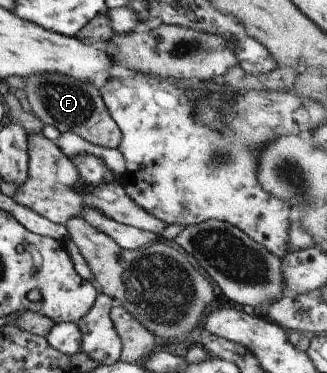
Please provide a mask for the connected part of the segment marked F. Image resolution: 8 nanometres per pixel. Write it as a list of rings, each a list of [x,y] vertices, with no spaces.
[[[34,74],[23,78],[24,92],[30,111],[38,120],[42,120],[44,127],[54,126],[60,132],[71,131],[91,144],[110,149],[118,149],[122,142],[122,132],[108,113],[98,88],[70,76],[62,74]]]

